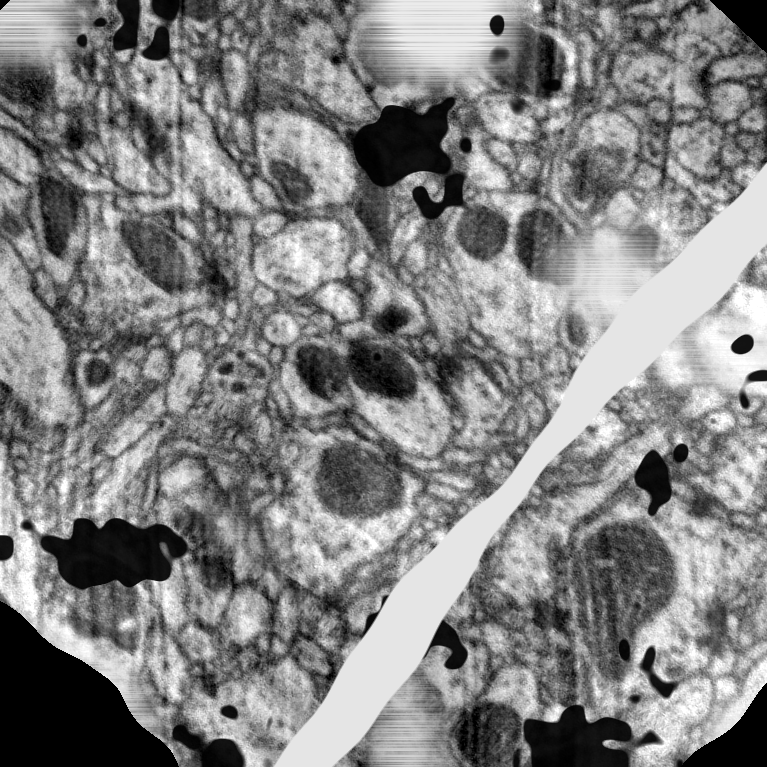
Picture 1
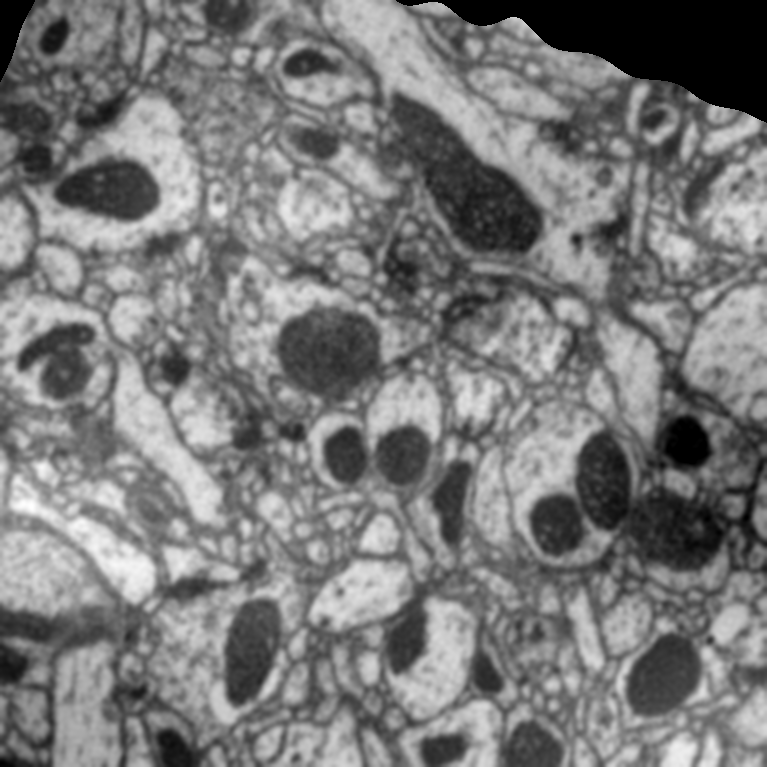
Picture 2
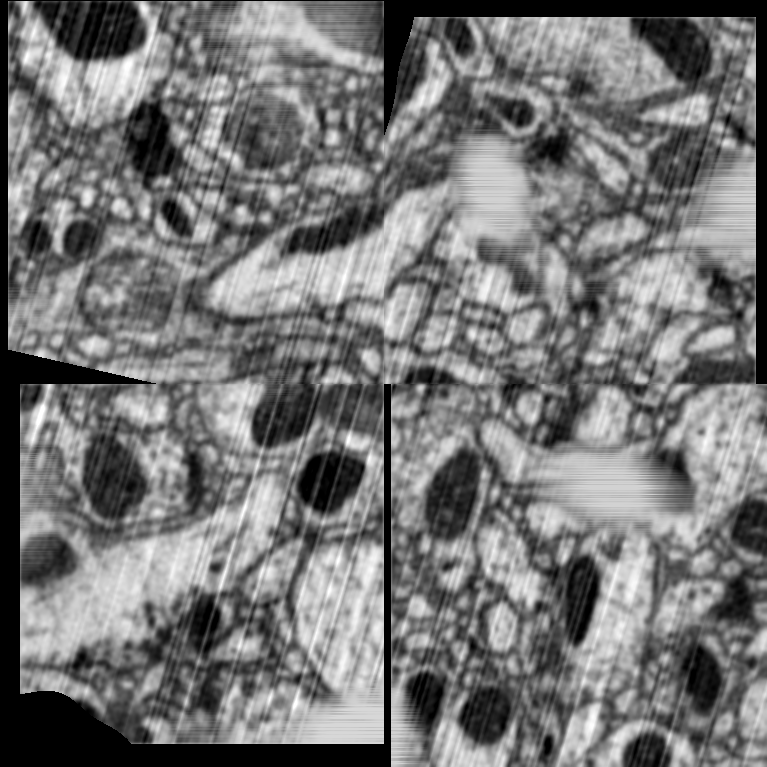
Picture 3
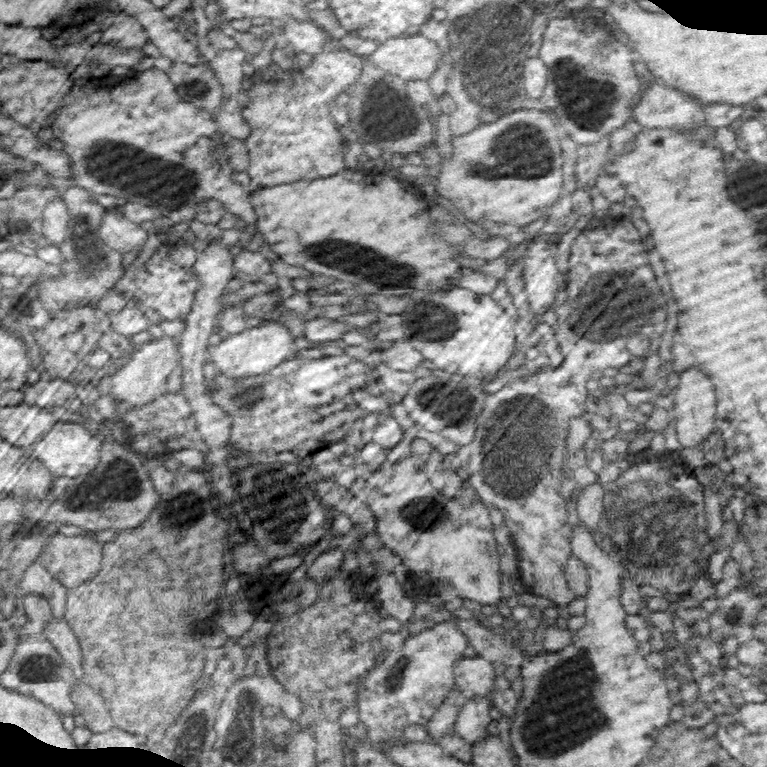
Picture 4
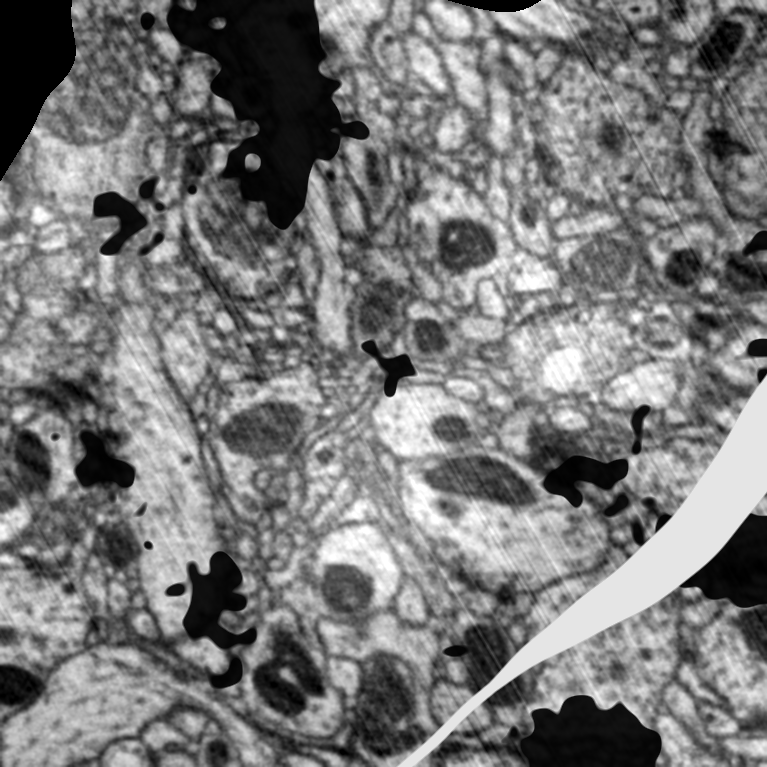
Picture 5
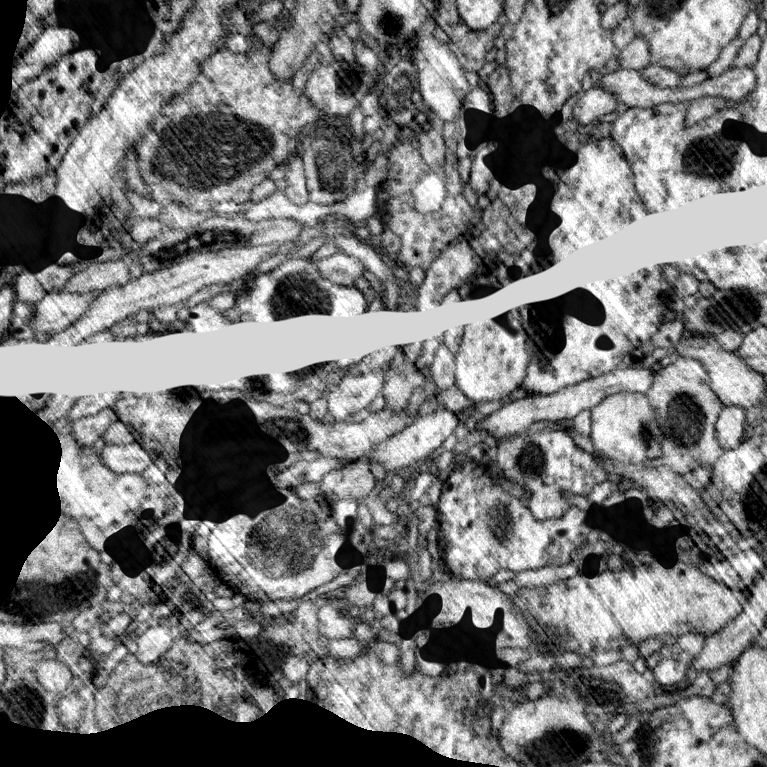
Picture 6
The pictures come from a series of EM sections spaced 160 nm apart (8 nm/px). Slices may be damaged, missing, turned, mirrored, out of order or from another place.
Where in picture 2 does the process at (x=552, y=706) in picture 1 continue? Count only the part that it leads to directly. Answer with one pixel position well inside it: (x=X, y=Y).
(x=359, y=115)

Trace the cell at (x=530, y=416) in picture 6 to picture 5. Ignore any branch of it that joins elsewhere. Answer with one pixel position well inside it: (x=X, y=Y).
(x=410, y=604)

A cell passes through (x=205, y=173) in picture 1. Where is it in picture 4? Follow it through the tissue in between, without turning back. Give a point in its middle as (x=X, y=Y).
(x=120, y=234)

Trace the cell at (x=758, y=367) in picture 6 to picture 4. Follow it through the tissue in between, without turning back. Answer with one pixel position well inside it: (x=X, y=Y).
(x=408, y=55)

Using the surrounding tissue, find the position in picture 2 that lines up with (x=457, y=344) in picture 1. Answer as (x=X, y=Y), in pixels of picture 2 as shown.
(x=477, y=440)

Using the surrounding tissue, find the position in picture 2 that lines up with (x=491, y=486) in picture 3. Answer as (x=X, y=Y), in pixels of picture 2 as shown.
(x=283, y=659)

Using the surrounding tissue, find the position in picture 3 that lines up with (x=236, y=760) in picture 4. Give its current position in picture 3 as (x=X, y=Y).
(x=451, y=87)

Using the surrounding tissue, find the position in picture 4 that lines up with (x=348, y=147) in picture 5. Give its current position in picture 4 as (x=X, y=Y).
(x=554, y=598)

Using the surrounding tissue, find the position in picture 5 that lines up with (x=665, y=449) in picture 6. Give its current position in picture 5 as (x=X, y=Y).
(x=329, y=604)

